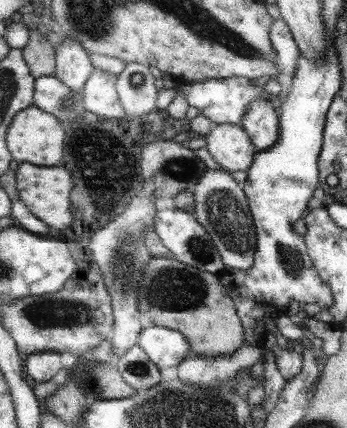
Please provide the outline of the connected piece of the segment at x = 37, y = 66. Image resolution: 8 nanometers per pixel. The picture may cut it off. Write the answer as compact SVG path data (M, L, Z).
M32 30L31 42L21 50L26 64L31 66L34 78L55 74L56 52L48 37L38 30Z

